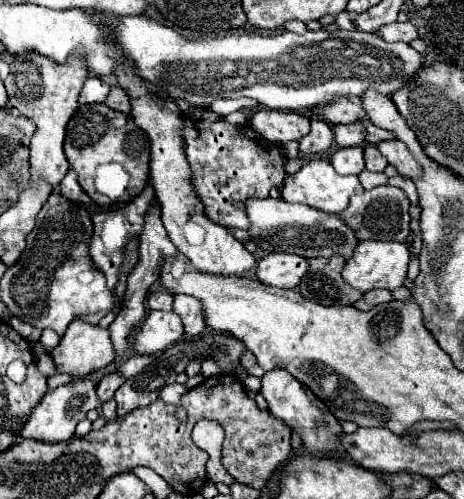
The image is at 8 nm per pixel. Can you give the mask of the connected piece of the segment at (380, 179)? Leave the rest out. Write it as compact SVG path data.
M364 170L364 172L360 172L360 182L362 182L362 186L364 188L376 188L376 186L380 186L380 184L386 184L388 182L388 176L386 174L374 174L374 172L368 172L368 170Z

